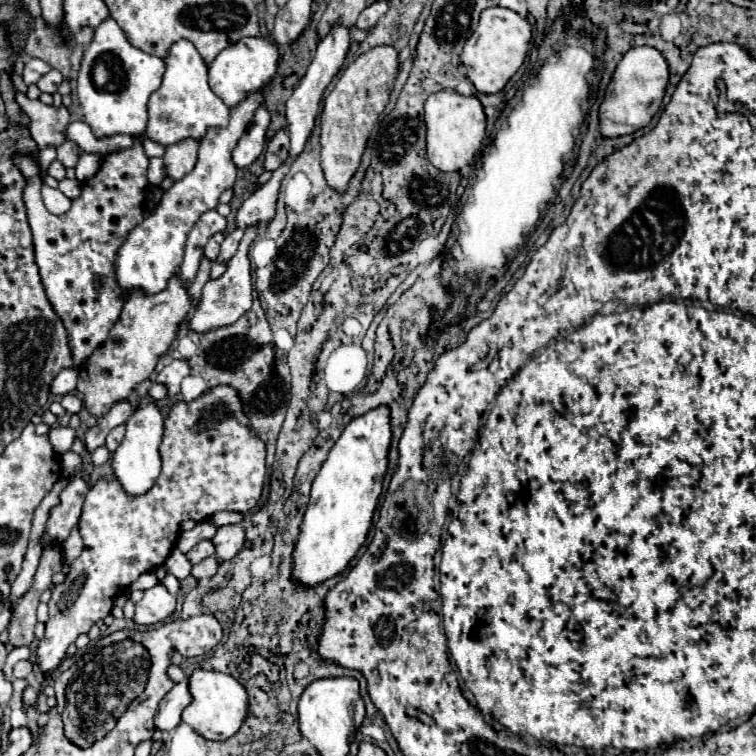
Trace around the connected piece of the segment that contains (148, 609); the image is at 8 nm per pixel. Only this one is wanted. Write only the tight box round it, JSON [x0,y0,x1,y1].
[133,583,175,625]

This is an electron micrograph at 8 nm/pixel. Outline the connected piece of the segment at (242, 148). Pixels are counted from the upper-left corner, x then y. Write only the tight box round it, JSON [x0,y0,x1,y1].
[233,105,269,167]

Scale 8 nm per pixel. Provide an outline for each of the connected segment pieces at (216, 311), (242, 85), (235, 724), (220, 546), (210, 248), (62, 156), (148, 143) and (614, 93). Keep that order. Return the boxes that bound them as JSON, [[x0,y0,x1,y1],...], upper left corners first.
[[189,227,257,333],[209,37,279,107],[183,667,247,741],[211,525,245,561],[205,233,225,261],[57,141,81,167],[143,137,165,157],[599,47,669,139]]

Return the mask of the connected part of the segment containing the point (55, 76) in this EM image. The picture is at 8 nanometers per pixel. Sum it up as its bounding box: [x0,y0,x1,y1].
[37,69,63,93]

